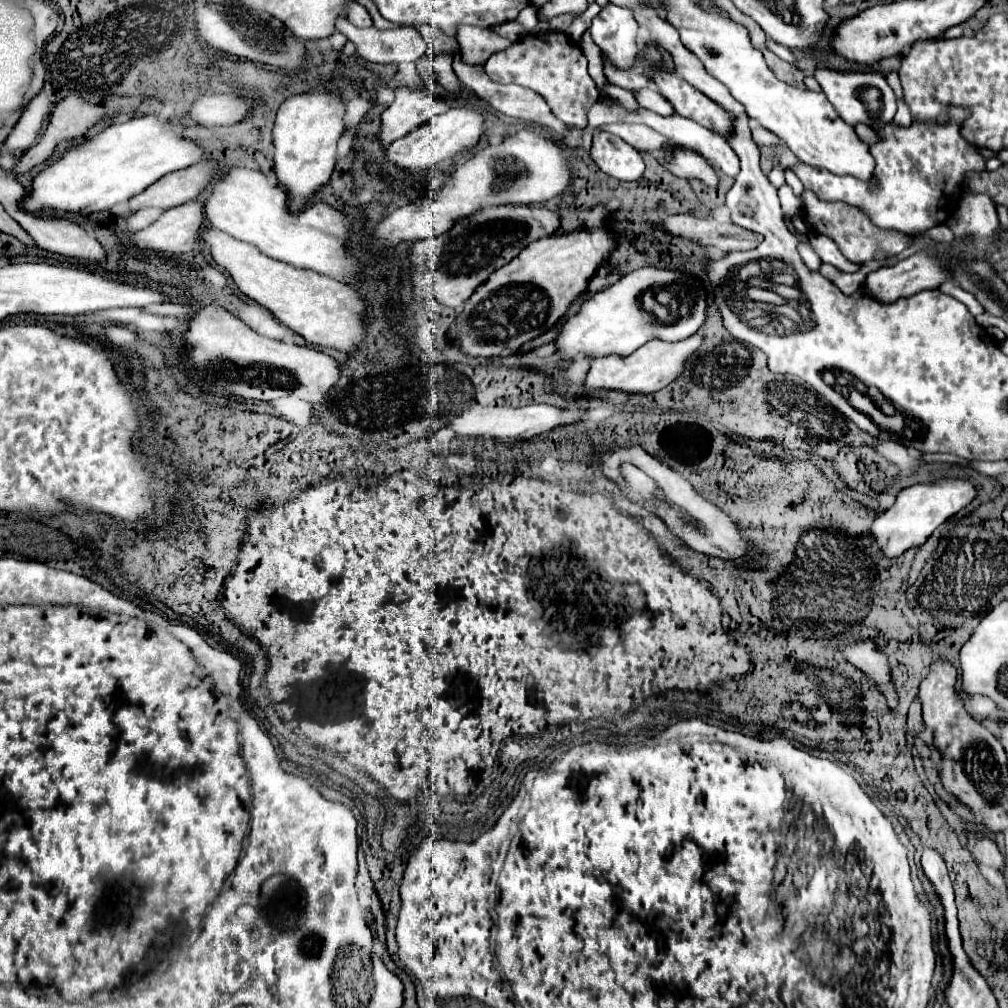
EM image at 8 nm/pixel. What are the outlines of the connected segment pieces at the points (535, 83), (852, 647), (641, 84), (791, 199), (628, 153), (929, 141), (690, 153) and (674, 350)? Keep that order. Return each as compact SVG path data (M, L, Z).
M548 31L544 37L526 35L522 41L518 39L508 49L494 53L486 61L484 69L486 69L488 77L492 81L496 81L496 83L516 83L516 85L522 85L522 87L528 87L528 89L540 93L546 99L546 103L552 109L552 113L560 121L564 121L566 125L580 127L580 129L588 127L588 111L586 111L586 107L590 107L598 99L598 89L596 89L592 77L588 75L588 61L586 61L586 57L582 55L580 47L566 33L562 33L562 31Z
M850 643L844 649L846 659L856 665L862 673L866 673L870 679L874 679L880 687L880 691L888 699L888 707L894 709L898 705L898 695L890 683L890 667L886 661L886 655L878 649L874 643Z
M602 55L602 61L604 61L604 73L606 73L606 77L608 77L608 81L612 85L618 85L618 87L622 87L626 91L632 91L632 93L646 87L646 75L644 73L634 71L634 69L630 69L630 71L618 71L618 69L614 69L614 67L610 67L606 63L604 55Z
M782 185L782 189L780 189L780 201L782 201L782 209L784 209L784 213L788 215L796 215L798 211L800 211L800 199L794 195L794 191L788 187L788 185Z
M596 133L590 157L606 175L620 181L638 181L644 173L642 155L612 133Z
M954 109L950 111L950 123L940 127L934 123L918 123L914 121L912 127L898 127L894 123L888 123L882 127L878 133L882 135L882 143L872 145L870 151L876 159L876 171L874 175L880 179L880 189L872 191L870 183L862 183L854 177L836 177L830 171L818 169L818 167L806 167L804 163L796 163L790 169L800 177L804 183L804 189L814 191L820 199L824 201L846 201L850 205L856 205L864 209L870 217L870 221L882 229L896 229L906 235L920 235L926 233L928 229L944 223L948 215L952 213L952 205L960 197L960 181L968 171L984 171L984 159L976 153L976 147L970 145L962 135L960 135L960 121L968 117L968 111Z
M676 147L676 149L666 149L672 153L672 161L670 163L664 163L662 159L658 159L668 171L672 171L674 175L678 177L684 177L684 179L690 179L690 177L696 177L700 181L706 183L706 187L716 187L718 185L718 177L716 177L716 171L712 169L712 165L700 155L696 153L694 149L688 149L688 147Z
M692 335L678 343L664 343L656 339L636 349L632 355L624 359L618 355L594 359L584 379L584 387L586 389L612 389L612 391L622 391L628 395L646 395L646 393L660 391L662 387L672 383L682 373L682 363L686 361L686 357L690 357L700 347L700 343L702 343L700 335Z

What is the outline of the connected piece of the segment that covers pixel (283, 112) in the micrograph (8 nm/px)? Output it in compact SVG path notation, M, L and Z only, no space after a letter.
M312 89L310 93L288 97L276 115L274 121L274 173L288 193L290 213L302 211L308 197L312 197L322 185L328 183L334 171L336 143L344 133L344 109L346 105L338 95L328 93L326 89Z

